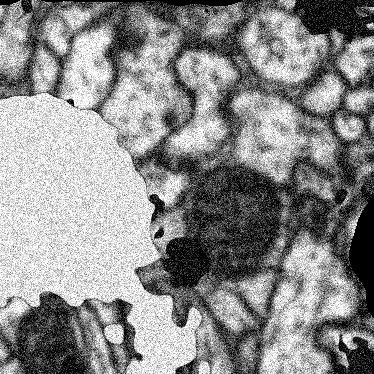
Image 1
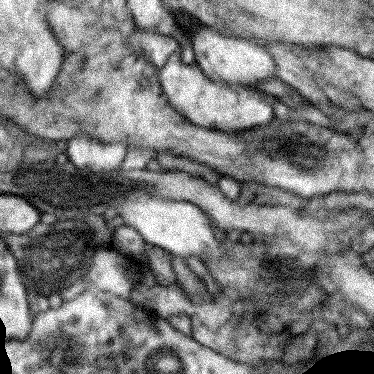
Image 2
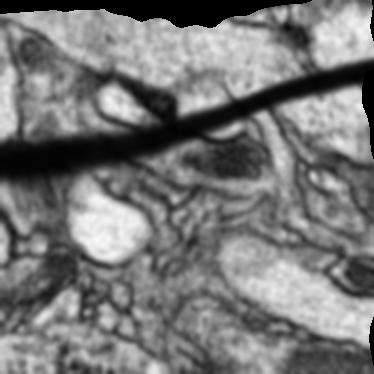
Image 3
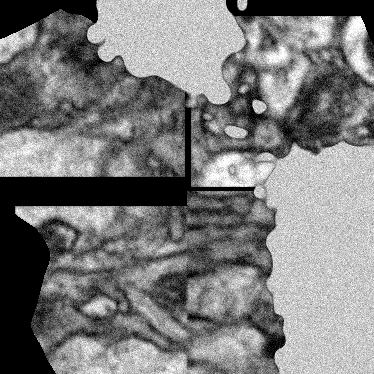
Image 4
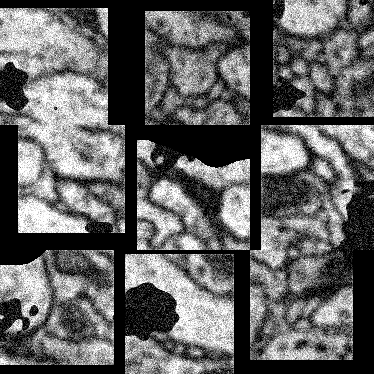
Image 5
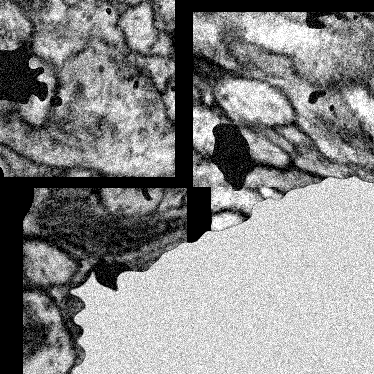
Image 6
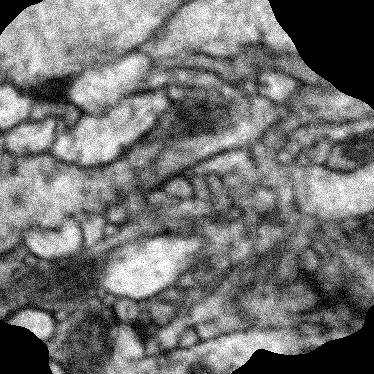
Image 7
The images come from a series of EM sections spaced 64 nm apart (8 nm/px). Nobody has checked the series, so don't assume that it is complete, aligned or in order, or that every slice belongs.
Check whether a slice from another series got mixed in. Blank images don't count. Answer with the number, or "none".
1

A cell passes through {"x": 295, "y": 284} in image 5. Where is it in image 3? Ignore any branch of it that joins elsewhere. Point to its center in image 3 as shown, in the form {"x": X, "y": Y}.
{"x": 31, "y": 283}

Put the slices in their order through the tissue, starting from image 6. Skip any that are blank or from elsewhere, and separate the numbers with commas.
6, 2, 7, 4, 3, 5

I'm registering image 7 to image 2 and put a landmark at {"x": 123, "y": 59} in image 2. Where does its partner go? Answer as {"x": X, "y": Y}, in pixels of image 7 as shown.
{"x": 13, "y": 165}

